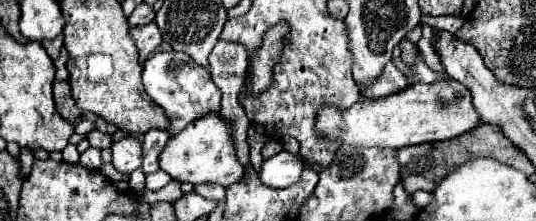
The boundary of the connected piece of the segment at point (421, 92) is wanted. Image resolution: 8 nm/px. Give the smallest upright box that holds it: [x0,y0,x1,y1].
[317,80,481,148]

